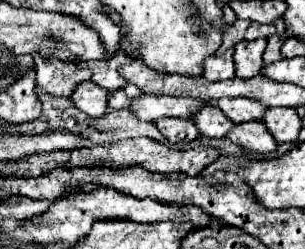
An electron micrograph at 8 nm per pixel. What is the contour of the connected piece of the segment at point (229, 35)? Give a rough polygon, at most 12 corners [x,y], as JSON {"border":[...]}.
{"border":[[236,19],[222,27],[222,45],[218,51],[232,49],[242,41],[250,21]]}

